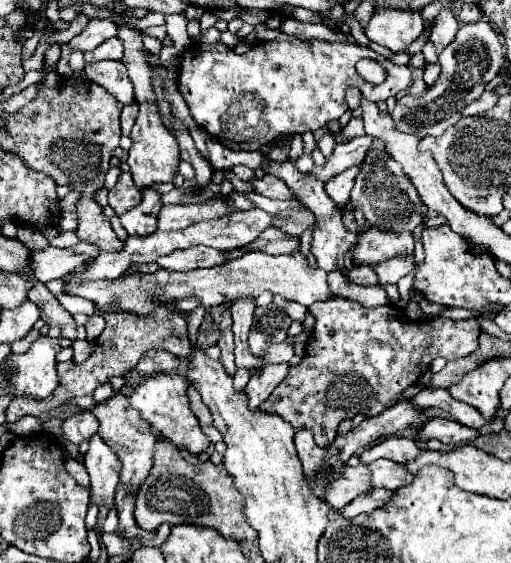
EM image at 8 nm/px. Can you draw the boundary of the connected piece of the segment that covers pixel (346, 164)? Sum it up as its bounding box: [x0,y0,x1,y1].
[309,135,385,183]

